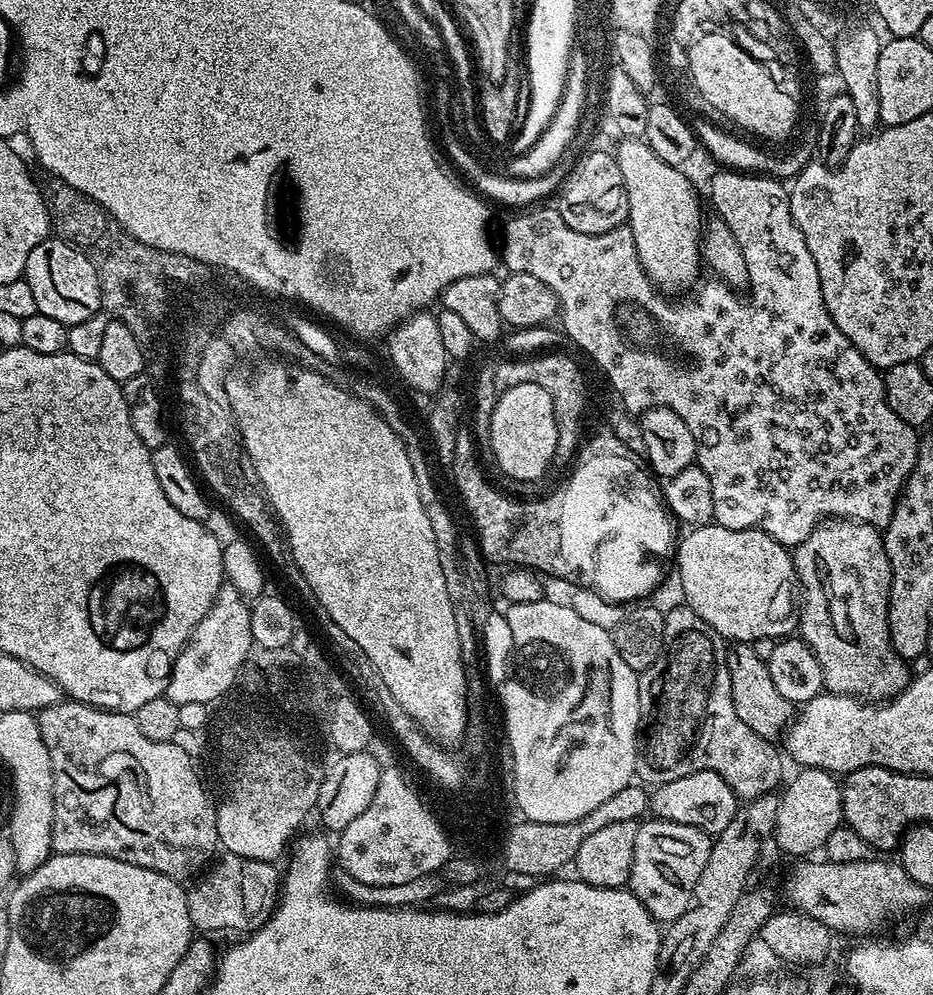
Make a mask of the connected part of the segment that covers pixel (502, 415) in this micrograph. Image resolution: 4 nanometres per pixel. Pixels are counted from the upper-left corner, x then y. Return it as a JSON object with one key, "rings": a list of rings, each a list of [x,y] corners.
{"rings":[[[519,384],[499,393],[492,411],[492,452],[500,468],[516,480],[536,480],[550,468],[556,453],[556,419],[554,402],[542,386]]]}

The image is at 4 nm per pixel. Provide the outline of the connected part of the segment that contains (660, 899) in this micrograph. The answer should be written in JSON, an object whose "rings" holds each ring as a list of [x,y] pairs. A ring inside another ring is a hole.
{"rings":[[[645,819],[636,830],[634,862],[627,887],[638,898],[638,902],[642,902],[653,920],[664,926],[670,925],[686,914],[694,886],[706,867],[706,858],[710,858],[711,849],[709,833],[701,828],[669,820]]]}

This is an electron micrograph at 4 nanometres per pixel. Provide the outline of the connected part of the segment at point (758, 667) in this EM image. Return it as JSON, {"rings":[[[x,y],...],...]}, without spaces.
{"rings":[[[736,642],[728,648],[726,670],[730,670],[730,698],[734,698],[734,714],[738,714],[738,718],[742,718],[742,722],[764,740],[775,741],[783,737],[794,719],[794,706],[778,694],[767,663],[755,656],[751,643]]]}

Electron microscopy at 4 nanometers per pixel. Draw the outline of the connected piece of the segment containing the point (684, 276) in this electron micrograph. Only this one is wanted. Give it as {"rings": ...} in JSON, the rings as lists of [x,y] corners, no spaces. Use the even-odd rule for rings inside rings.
{"rings":[[[624,138],[619,142],[621,144],[614,148],[614,155],[622,170],[622,182],[628,195],[626,224],[634,234],[640,264],[661,292],[683,293],[697,283],[696,271],[702,268],[700,200],[691,182],[680,173],[683,171],[675,164],[662,162],[643,139]]]}

